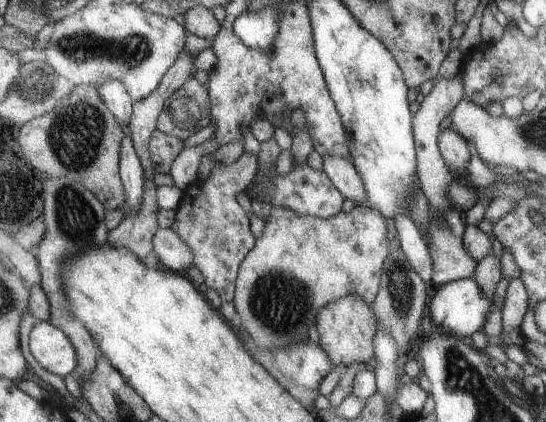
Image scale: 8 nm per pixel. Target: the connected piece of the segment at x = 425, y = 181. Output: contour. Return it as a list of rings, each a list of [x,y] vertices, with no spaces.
[[[463,65],[459,67],[455,76],[451,79],[445,79],[439,77],[432,85],[431,90],[425,96],[419,97],[419,107],[413,115],[413,121],[411,121],[411,127],[413,127],[413,141],[415,148],[416,159],[416,178],[420,186],[423,195],[428,201],[429,210],[433,210],[436,216],[442,216],[446,214],[446,209],[451,208],[452,205],[446,198],[446,189],[448,183],[453,180],[453,177],[448,170],[448,167],[444,164],[441,157],[438,145],[437,136],[440,132],[439,123],[441,119],[447,116],[456,103],[463,99],[462,94],[462,76]]]

